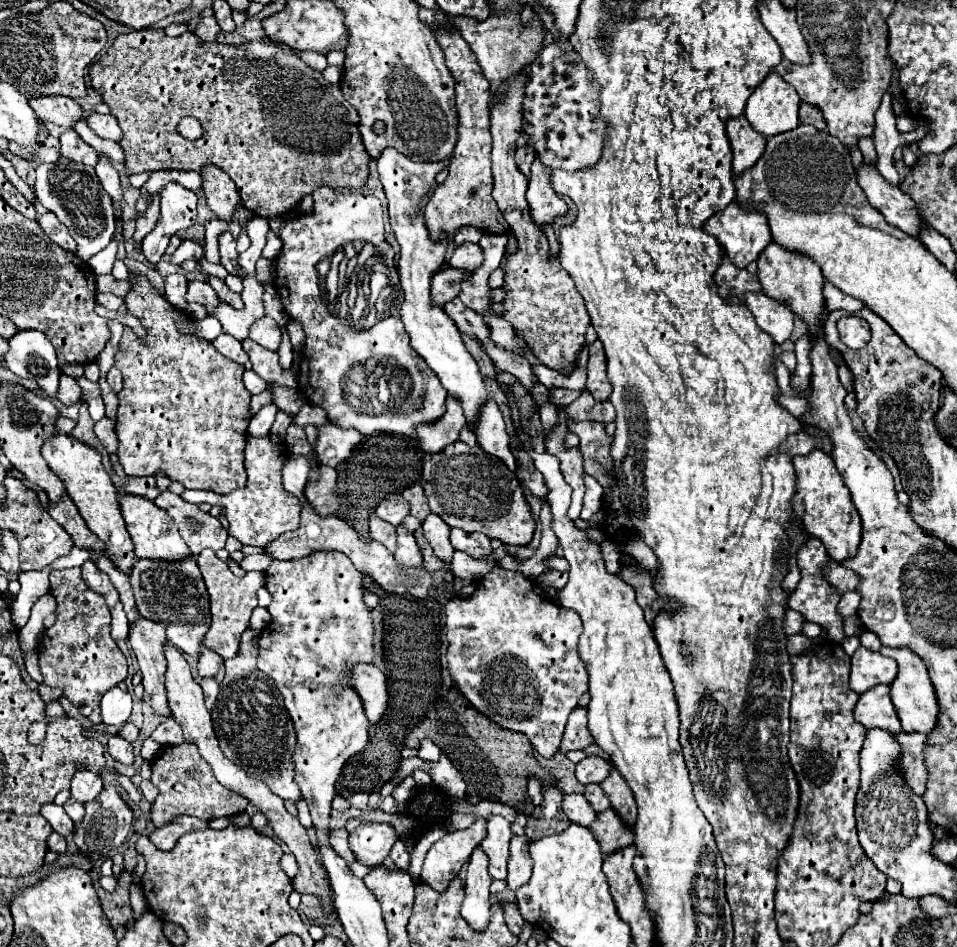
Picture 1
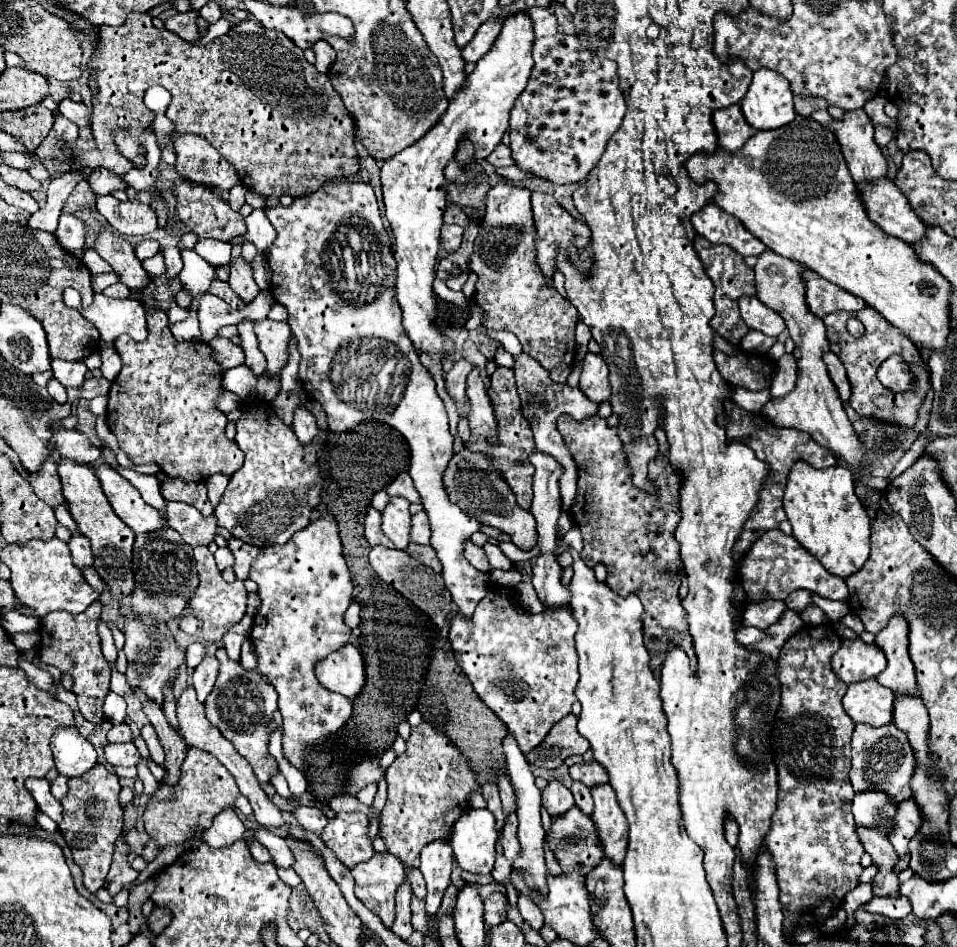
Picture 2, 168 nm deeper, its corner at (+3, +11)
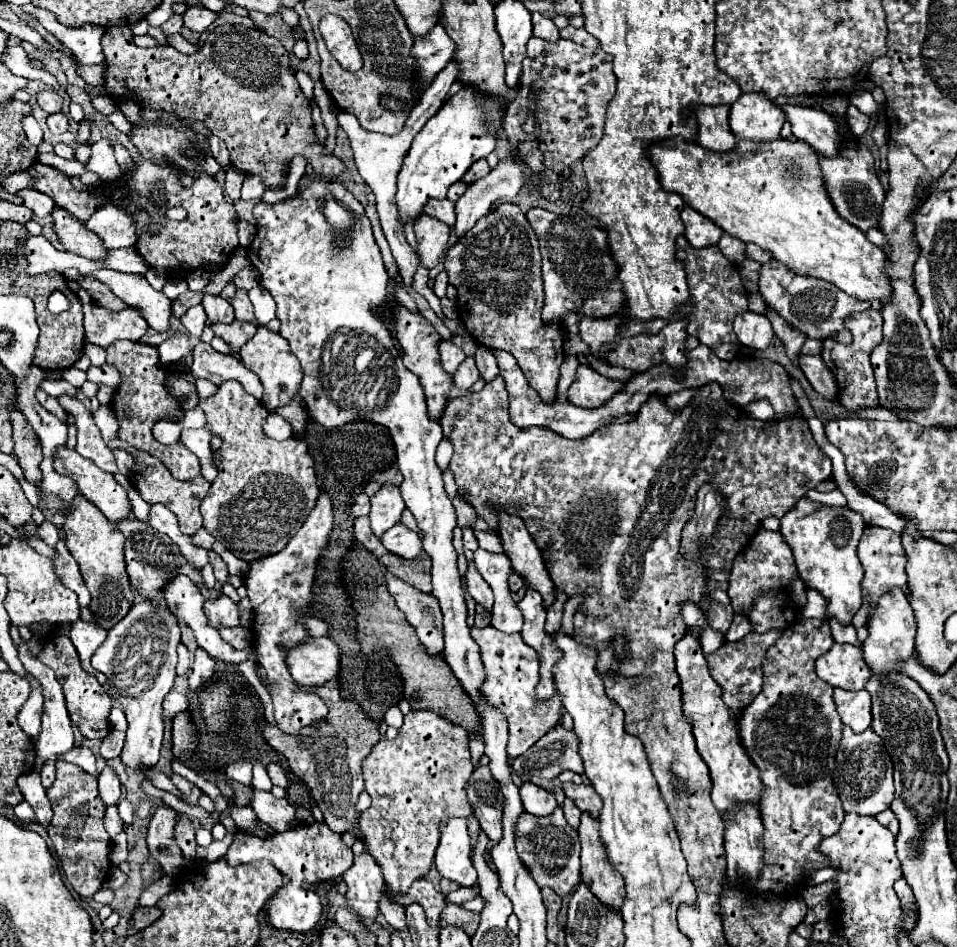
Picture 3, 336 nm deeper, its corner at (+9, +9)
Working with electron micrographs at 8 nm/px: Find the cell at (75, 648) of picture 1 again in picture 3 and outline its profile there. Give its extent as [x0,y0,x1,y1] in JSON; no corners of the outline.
[39,623,113,739]

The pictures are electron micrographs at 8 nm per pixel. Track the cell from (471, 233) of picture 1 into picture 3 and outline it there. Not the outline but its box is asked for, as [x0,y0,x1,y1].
[425,199,455,227]

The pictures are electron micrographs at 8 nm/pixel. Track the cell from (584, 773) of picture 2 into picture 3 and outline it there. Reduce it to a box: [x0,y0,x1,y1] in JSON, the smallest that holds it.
[563,783,601,815]

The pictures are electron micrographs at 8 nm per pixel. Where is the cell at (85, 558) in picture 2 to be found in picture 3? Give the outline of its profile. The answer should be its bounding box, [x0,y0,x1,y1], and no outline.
[41,523,61,547]

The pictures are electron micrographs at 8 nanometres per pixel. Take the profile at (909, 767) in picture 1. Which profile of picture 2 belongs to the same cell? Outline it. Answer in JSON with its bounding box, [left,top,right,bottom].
[849,723,915,803]

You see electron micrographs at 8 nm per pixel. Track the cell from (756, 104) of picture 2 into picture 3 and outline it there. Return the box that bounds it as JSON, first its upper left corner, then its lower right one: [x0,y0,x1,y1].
[729,93,787,141]

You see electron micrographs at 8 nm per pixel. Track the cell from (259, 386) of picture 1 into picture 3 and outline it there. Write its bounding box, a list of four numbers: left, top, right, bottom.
[195,379,219,399]

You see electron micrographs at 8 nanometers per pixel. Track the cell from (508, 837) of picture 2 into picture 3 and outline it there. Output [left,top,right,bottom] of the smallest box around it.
[467,767,503,843]

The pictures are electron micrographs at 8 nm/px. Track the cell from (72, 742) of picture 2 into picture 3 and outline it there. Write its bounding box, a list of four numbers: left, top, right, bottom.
[19,643,75,766]

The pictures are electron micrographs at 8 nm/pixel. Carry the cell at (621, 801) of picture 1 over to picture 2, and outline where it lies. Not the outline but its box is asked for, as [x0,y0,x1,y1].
[591,785,627,867]

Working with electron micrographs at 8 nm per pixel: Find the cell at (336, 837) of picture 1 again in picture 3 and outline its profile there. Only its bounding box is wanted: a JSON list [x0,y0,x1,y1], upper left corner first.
[251,791,297,831]

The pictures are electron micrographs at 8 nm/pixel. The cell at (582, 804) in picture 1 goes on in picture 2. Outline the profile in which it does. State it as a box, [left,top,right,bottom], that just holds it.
[541,781,575,815]

